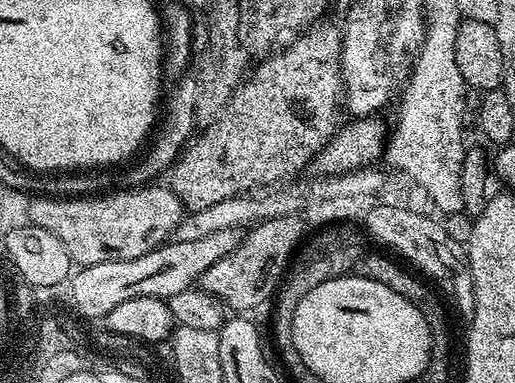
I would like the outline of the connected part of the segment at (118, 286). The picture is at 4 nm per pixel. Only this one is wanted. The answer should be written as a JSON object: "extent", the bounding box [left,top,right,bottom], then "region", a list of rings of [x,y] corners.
{"extent":[75,228,244,321],"region":[[[240,228],[219,229],[217,233],[209,233],[209,237],[201,237],[198,241],[168,241],[162,247],[145,253],[145,257],[137,257],[133,261],[105,261],[101,265],[89,265],[75,281],[78,314],[82,318],[99,321],[109,313],[109,309],[132,297],[171,299],[177,293],[196,286],[202,280],[205,269],[209,269],[209,265],[217,265],[221,257],[233,253],[244,238]]]}

